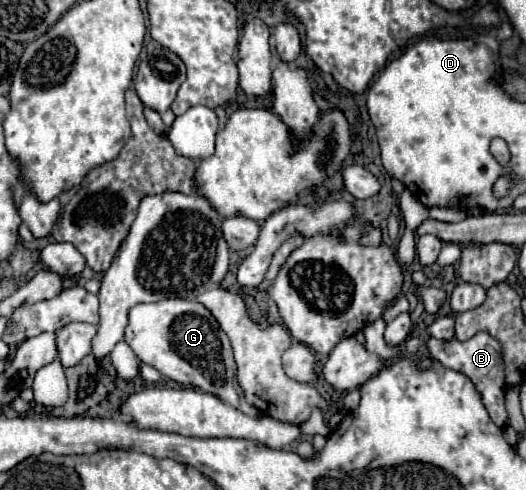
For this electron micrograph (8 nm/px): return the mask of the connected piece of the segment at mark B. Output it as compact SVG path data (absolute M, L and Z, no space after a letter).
M480 331L474 337L470 337L468 341L442 341L442 339L434 339L428 337L426 341L428 353L432 359L440 361L444 367L454 369L464 373L466 377L472 379L472 383L476 385L476 389L482 393L482 401L490 413L490 419L498 425L498 427L506 427L508 425L508 413L504 407L504 391L506 391L506 381L504 381L504 359L502 359L502 345L498 343L498 339L494 339L490 333Z

